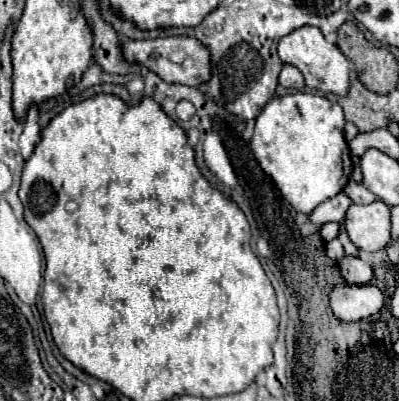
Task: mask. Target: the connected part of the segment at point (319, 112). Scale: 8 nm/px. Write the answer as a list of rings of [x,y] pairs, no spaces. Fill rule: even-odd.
[[[307,92],[275,96],[257,116],[251,152],[261,170],[297,212],[309,214],[315,206],[339,194],[349,182],[353,162],[343,126],[345,118],[337,102]]]

